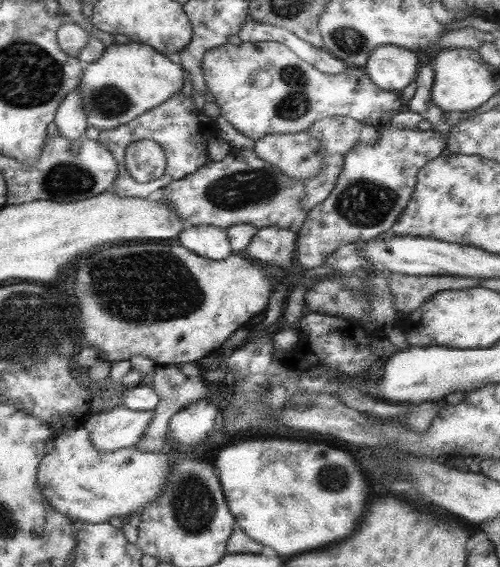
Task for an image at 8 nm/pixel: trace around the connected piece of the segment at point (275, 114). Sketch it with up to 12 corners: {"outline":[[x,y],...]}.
{"outline":[[226,41],[202,72],[255,141],[405,109],[362,68],[324,74],[279,42]]}

